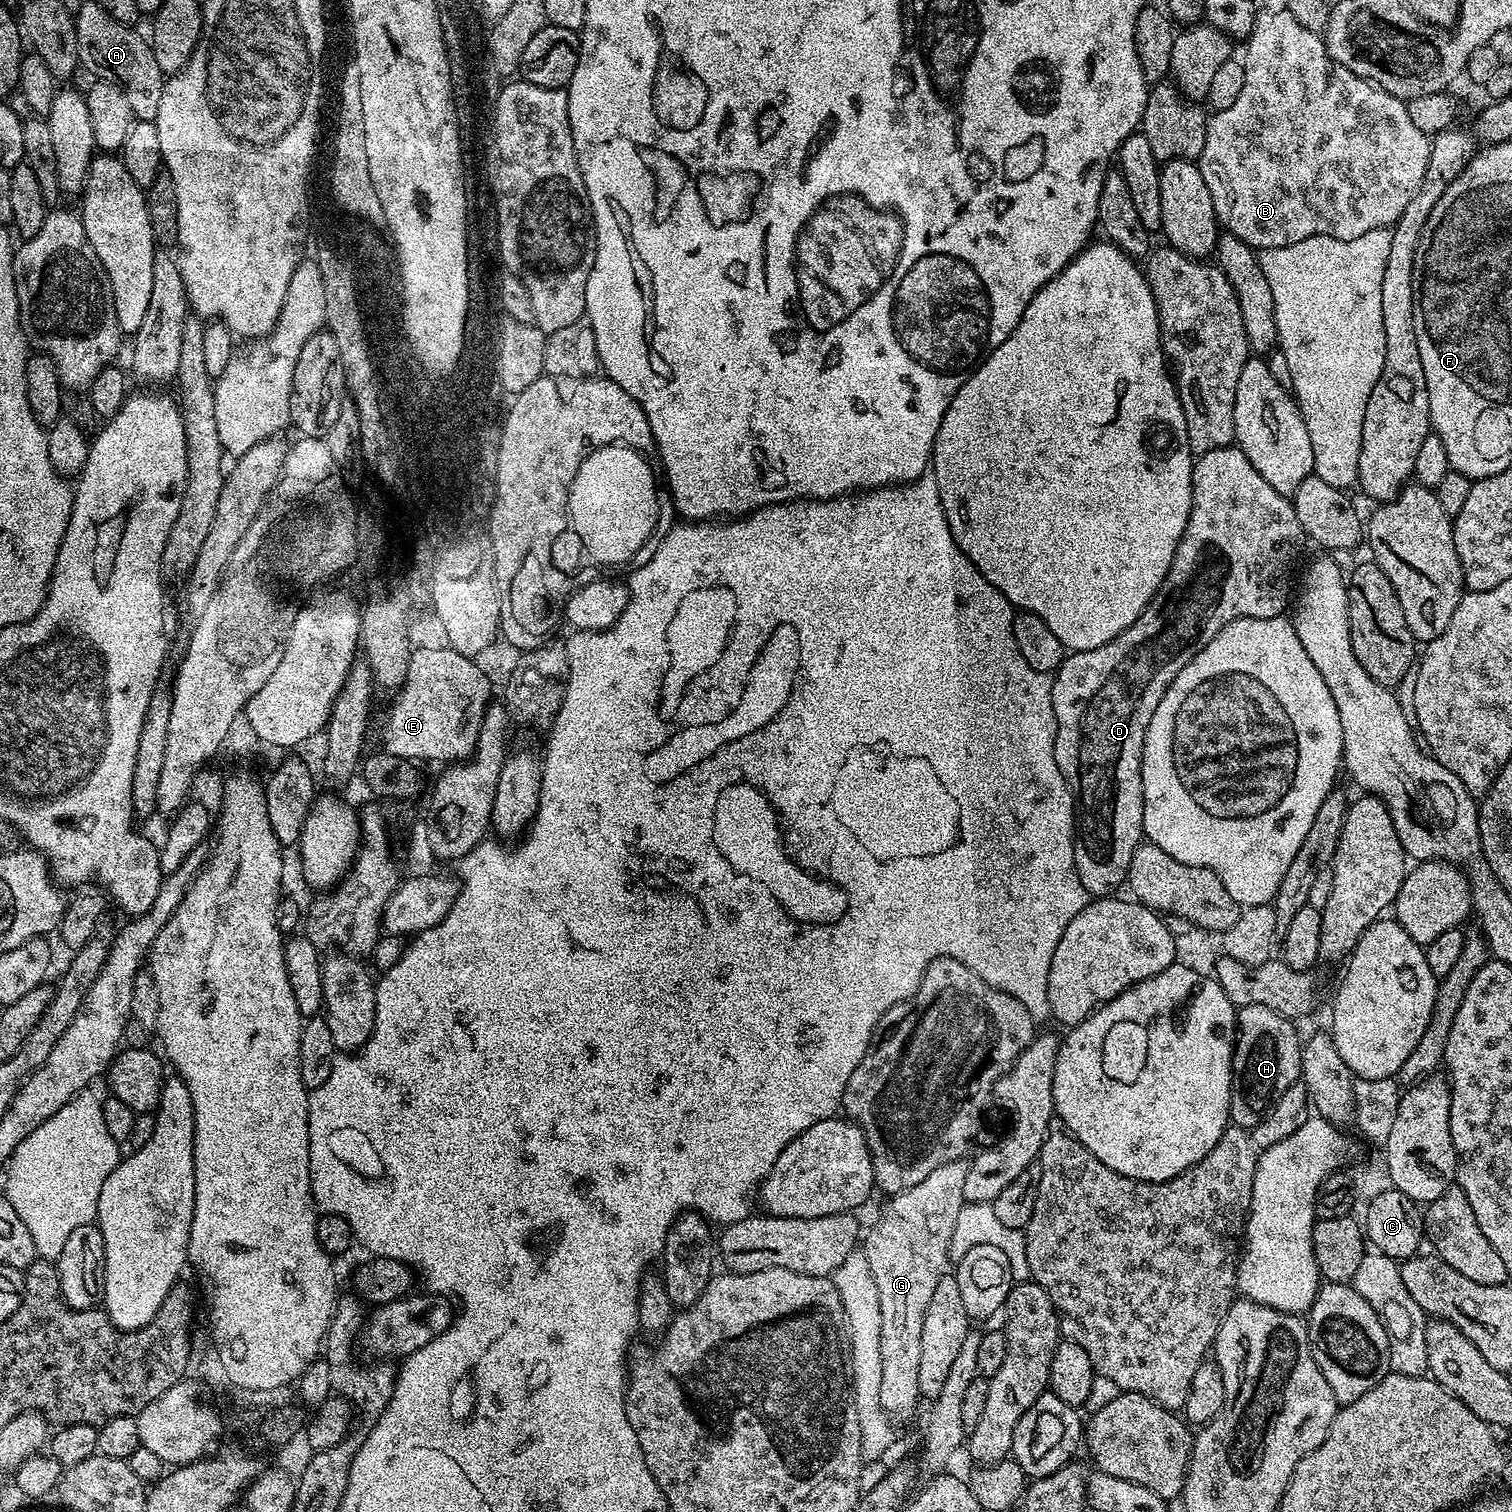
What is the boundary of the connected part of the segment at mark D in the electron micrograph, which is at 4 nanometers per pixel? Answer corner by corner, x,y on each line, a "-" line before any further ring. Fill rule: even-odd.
1229,446
1210,450
1206,454
1196,456
1192,466
1192,509
1186,530
1178,542
1178,550
1162,586
1154,594
1154,598
1142,610
1142,614
1132,623
1129,628
1122,630
1118,638
1106,642
1106,646
1098,646
1094,650
1085,652
1073,652
1065,655
1063,662
1052,676
1052,701
1054,702
1054,718
1056,719
1056,737
1054,738
1054,758
1058,762
1058,770
1068,783
1068,789
1072,791
1072,802
1076,813
1076,830
1074,833
1074,866
1078,870
1078,878
1082,886
1088,891
1089,897
1108,898
1119,884
1123,885
1128,878
1130,862
1134,858
1134,850
1145,839
1144,835
1144,795
1142,794
1142,770
1140,759
1144,753
1144,732
1150,726
1150,718
1154,718
1154,710
1158,710
1158,702
1162,702
1162,694
1178,678
1178,670
1198,654
1230,622
1238,618
1274,618
1284,616
1290,604
1290,592
1288,587
1292,584
1292,567
1296,564
1296,555
1300,552
1300,540
1302,533
1298,514
1294,510
1289,497
1278,494
1254,466
1250,466
1250,458
1238,446

